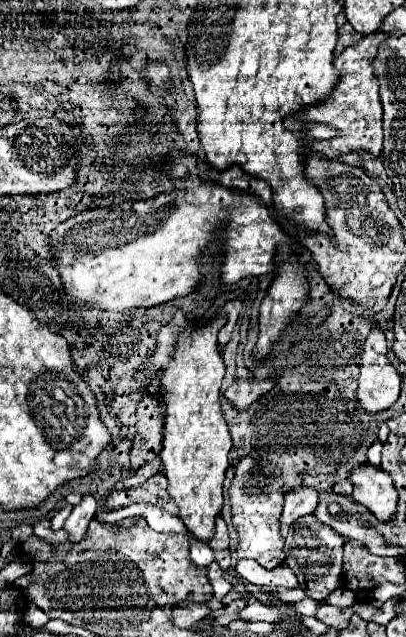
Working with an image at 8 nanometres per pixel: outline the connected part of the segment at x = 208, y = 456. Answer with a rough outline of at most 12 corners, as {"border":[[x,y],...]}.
{"border":[[183,313],[135,381],[163,387],[159,453],[187,531],[209,541],[231,435],[217,333]]}

